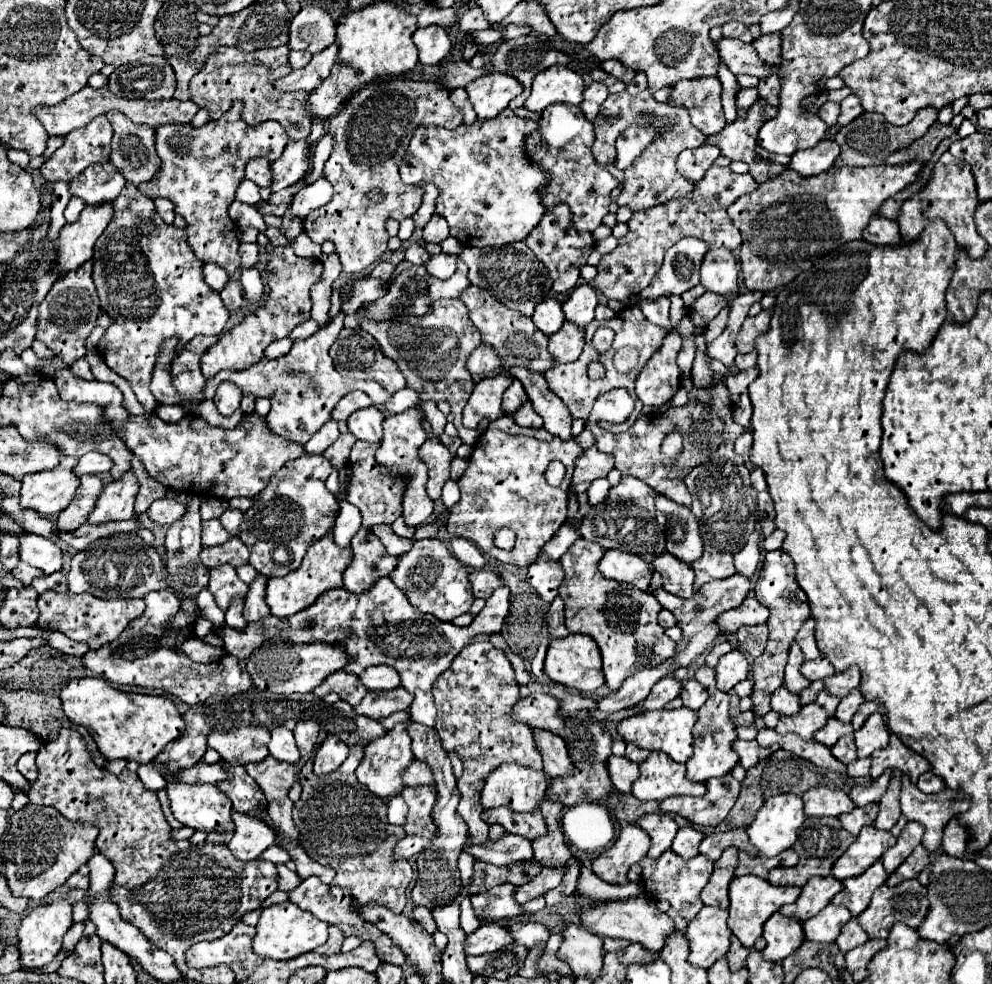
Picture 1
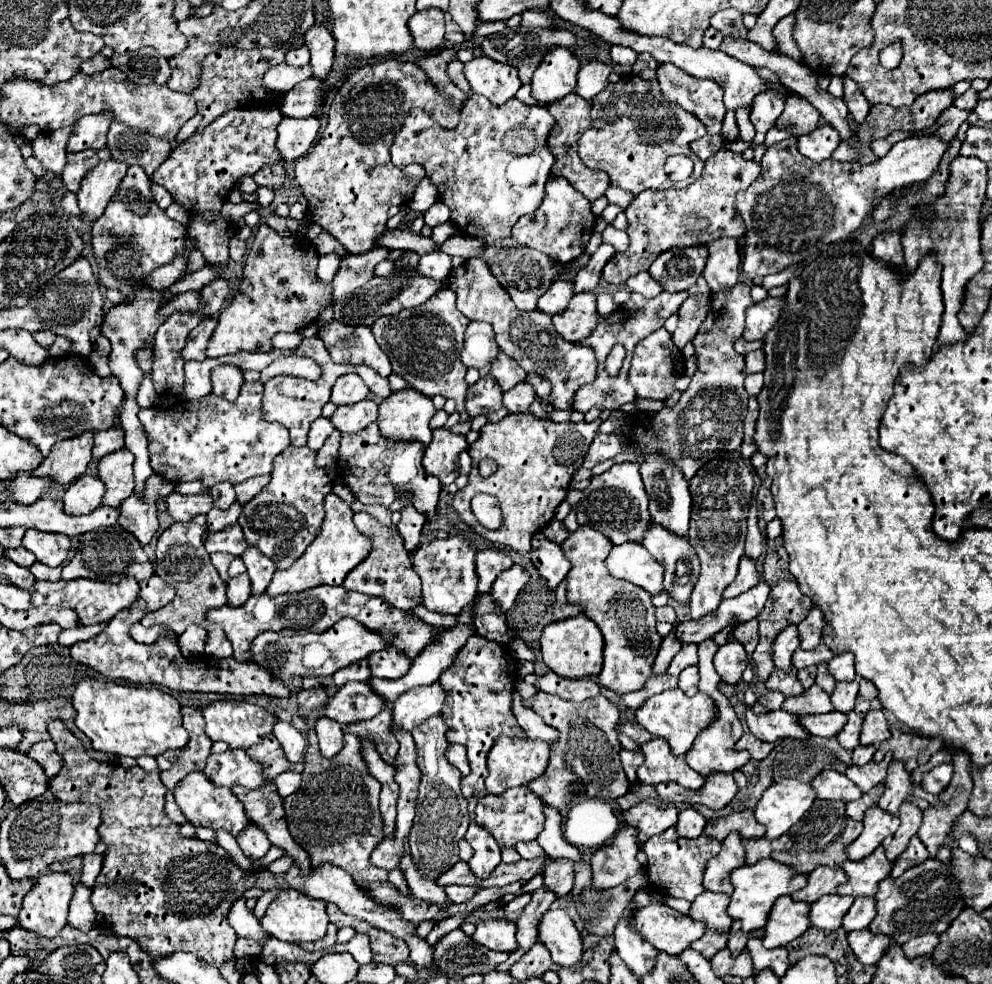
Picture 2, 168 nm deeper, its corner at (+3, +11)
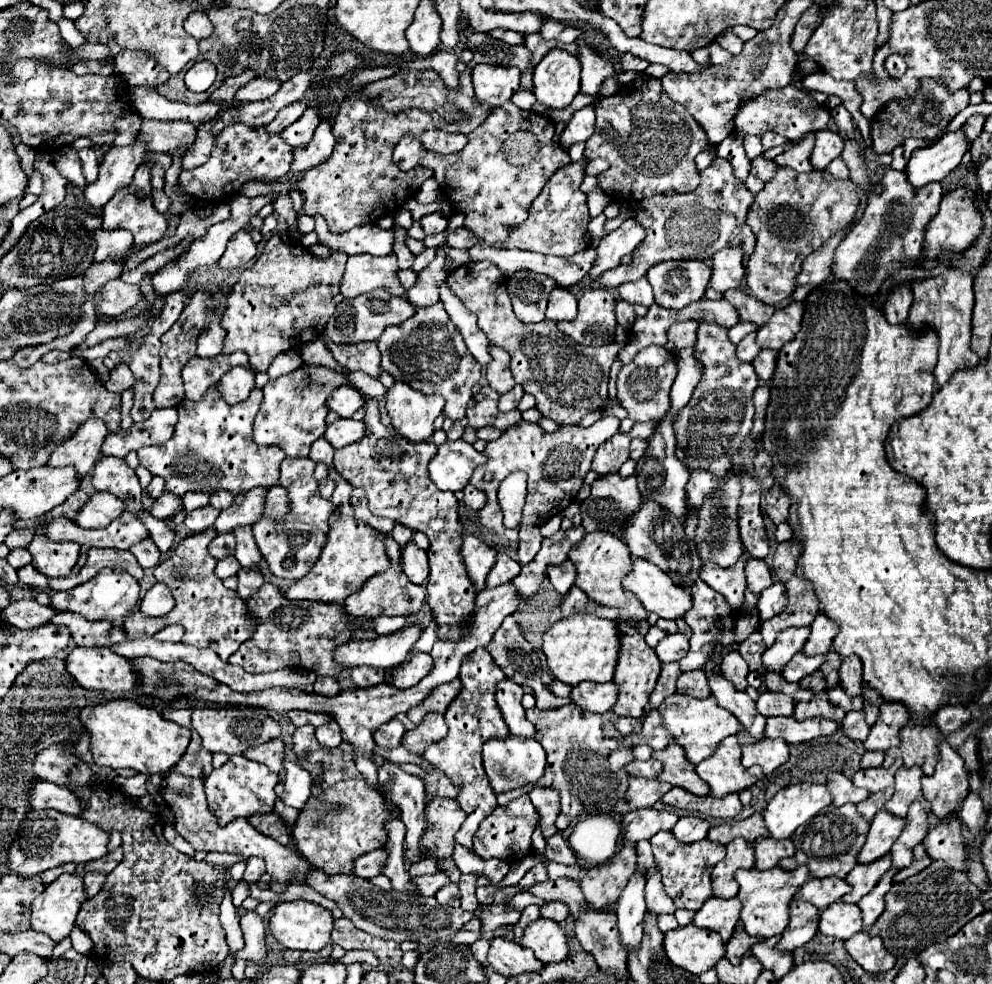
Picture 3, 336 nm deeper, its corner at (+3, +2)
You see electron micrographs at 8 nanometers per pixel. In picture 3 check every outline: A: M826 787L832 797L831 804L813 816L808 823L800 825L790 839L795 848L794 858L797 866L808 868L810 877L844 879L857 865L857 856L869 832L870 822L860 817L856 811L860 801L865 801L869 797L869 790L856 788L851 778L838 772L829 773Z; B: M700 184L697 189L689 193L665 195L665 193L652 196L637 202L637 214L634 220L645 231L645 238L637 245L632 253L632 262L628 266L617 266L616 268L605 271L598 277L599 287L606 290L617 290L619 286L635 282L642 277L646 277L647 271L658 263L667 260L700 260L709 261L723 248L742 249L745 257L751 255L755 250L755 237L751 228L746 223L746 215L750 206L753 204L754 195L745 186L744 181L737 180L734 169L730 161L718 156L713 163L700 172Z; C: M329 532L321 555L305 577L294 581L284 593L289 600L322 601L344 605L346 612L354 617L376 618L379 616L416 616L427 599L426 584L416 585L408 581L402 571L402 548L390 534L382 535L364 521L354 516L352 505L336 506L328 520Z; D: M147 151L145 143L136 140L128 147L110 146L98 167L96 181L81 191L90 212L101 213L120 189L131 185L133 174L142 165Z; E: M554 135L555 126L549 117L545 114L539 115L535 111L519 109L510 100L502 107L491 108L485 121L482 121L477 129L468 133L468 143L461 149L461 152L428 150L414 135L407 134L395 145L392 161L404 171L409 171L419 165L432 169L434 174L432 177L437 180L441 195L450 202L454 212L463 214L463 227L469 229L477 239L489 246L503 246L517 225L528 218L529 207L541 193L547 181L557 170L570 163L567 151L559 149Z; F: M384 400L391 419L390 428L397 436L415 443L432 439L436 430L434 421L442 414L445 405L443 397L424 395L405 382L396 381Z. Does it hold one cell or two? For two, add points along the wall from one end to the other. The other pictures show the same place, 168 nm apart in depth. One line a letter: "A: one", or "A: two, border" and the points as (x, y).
A: two, border (831, 804), (840, 806), (846, 802), (851, 802), (855, 806)
B: one
C: two, border (383, 535), (384, 551), (389, 565), (383, 571), (371, 576), (343, 602), (344, 604)
D: one
E: one
F: one

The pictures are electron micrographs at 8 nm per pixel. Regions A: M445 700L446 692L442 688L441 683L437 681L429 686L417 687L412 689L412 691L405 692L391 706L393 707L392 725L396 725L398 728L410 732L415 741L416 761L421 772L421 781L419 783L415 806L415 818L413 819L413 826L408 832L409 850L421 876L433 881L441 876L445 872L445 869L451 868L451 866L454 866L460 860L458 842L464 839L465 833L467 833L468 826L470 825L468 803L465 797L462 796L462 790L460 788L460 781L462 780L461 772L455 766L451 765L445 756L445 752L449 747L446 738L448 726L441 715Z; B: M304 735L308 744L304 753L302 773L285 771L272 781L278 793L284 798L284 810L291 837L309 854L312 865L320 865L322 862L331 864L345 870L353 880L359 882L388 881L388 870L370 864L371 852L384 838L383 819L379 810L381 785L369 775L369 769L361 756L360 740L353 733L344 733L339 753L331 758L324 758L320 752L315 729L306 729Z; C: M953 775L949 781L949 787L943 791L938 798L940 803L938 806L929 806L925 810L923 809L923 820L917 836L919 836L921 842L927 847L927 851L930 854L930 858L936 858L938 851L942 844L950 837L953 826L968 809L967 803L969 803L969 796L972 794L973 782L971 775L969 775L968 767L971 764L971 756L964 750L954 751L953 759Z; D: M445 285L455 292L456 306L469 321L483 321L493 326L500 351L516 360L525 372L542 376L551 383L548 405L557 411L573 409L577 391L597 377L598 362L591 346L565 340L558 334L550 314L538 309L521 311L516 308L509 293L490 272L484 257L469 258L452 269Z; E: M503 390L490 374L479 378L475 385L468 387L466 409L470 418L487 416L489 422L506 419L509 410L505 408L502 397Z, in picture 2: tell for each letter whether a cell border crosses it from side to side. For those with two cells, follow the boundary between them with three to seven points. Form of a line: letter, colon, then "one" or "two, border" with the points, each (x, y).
A: two, border (440, 715), (428, 717), (409, 731)
B: two, border (301, 773), (299, 786), (292, 794), (284, 798)
C: one
D: one
E: one

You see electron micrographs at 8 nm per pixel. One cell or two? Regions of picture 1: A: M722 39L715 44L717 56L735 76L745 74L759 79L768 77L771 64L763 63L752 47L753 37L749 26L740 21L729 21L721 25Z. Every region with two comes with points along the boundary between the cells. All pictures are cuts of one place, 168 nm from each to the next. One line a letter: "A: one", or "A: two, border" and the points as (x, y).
A: two, border (723, 37), (739, 38), (750, 44)

